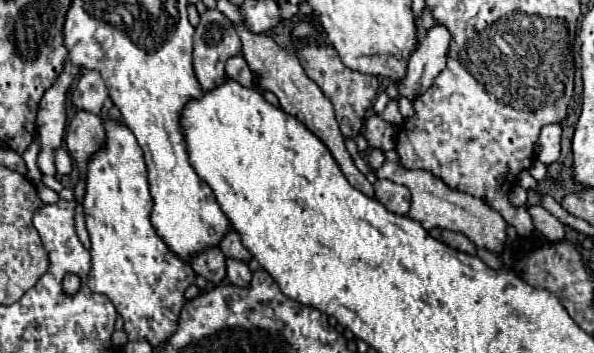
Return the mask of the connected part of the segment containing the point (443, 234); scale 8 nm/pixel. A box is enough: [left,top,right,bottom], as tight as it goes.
[429,228,477,254]

